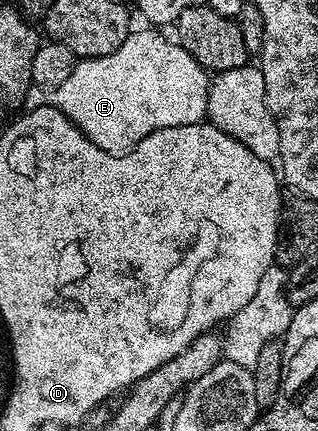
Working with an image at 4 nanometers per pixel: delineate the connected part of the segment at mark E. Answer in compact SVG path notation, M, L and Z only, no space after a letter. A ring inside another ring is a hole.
M158 29L150 31L135 30L112 53L95 59L78 59L74 68L64 83L54 90L45 92L45 102L64 113L100 149L121 153L129 151L144 137L156 133L160 129L179 127L201 123L207 118L209 89L211 76L206 68L202 67L192 57L192 53L185 51L181 43L173 38L165 39Z

